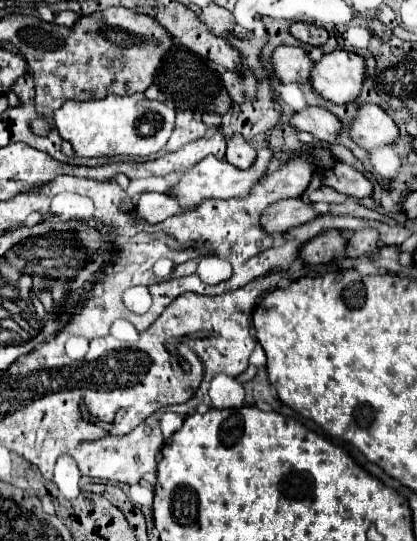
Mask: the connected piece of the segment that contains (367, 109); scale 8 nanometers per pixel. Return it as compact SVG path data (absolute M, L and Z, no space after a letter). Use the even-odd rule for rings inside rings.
M361 104L359 112L349 128L349 136L361 148L377 148L377 146L391 146L399 140L399 126L395 120L375 104Z

